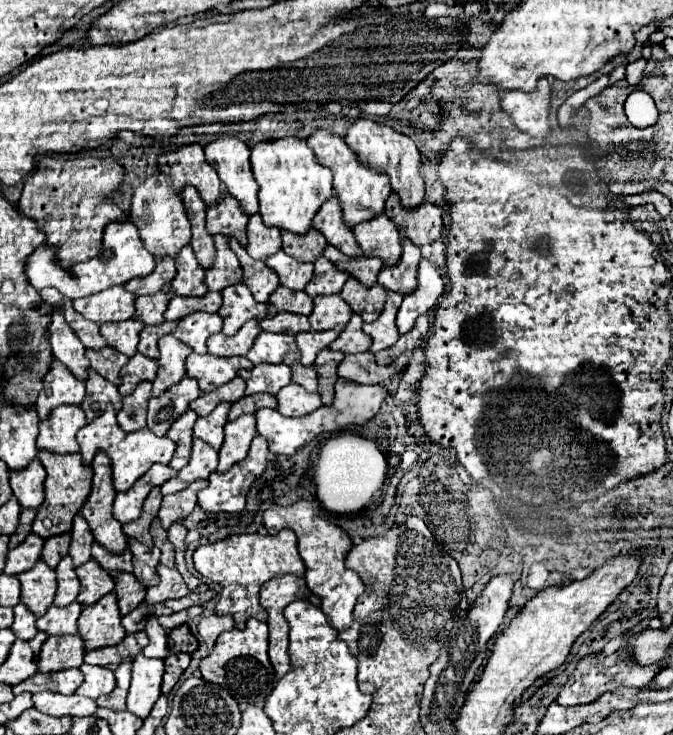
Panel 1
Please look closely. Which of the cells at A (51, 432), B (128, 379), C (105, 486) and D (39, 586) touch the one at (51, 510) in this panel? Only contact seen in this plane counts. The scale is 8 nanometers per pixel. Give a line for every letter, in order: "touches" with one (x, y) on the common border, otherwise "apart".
A: touches (58, 453)
B: apart
C: touches (90, 488)
D: apart

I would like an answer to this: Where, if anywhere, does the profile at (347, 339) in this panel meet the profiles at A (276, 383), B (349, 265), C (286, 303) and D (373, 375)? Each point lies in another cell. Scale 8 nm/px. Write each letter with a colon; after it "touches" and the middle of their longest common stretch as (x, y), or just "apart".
A: apart
B: apart
C: apart
D: touches (356, 353)

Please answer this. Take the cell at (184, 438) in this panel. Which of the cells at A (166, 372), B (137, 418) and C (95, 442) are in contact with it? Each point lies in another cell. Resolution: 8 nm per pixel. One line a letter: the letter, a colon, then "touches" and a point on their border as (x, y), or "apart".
A: apart
B: apart
C: touches (175, 447)

